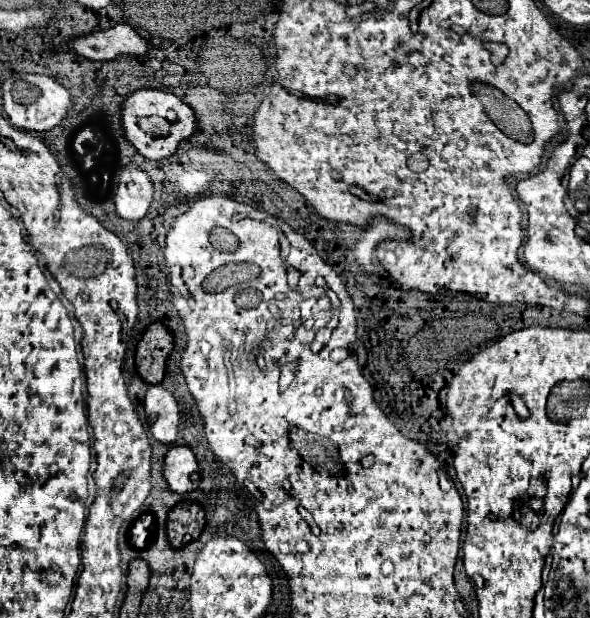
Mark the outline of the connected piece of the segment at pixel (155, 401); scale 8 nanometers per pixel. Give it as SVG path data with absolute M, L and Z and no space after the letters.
M151 385L145 395L143 407L153 437L163 445L173 445L181 417L175 397L161 385Z

